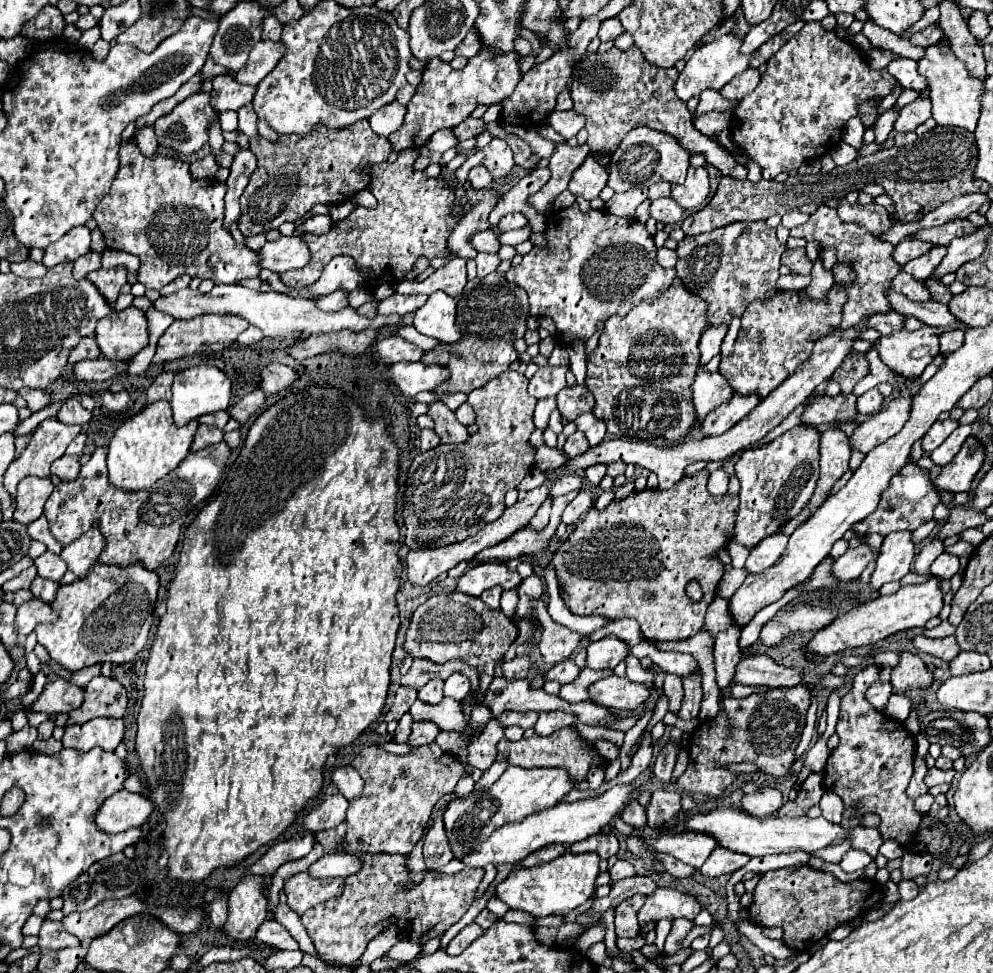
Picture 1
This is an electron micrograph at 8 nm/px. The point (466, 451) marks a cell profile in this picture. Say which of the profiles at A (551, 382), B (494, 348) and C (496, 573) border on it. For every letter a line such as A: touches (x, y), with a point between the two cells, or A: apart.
A: touches (528, 392)
B: touches (488, 381)
C: apart

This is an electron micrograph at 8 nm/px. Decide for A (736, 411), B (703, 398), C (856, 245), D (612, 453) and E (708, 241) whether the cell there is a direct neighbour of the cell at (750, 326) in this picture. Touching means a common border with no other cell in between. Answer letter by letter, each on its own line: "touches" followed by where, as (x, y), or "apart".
A: touches (749, 395)
B: touches (726, 381)
C: touches (843, 303)
D: touches (798, 366)
E: touches (755, 301)

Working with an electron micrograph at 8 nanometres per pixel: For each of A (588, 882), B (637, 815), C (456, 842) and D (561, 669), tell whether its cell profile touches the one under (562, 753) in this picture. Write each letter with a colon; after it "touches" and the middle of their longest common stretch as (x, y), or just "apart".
A: apart
B: apart
C: touches (529, 767)
D: apart

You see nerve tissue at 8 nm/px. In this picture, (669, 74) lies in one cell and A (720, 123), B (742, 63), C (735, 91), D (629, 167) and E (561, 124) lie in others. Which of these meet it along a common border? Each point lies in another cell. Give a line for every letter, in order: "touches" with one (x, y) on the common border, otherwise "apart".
A: touches (700, 131)
B: touches (676, 93)
C: apart
D: touches (653, 129)
E: touches (580, 115)

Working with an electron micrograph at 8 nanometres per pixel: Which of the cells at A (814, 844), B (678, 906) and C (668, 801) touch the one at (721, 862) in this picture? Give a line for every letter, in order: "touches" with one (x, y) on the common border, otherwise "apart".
A: touches (735, 851)
B: apart
C: apart

